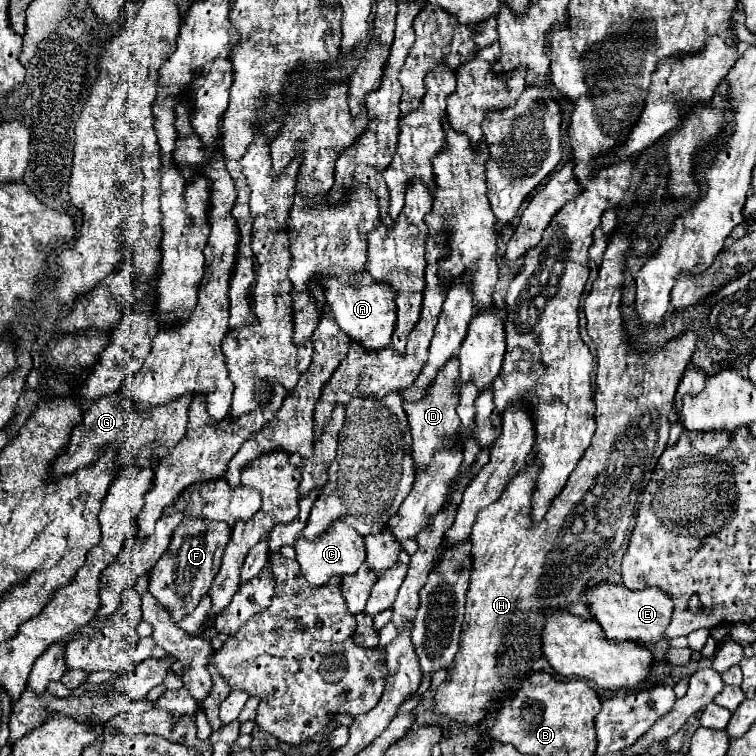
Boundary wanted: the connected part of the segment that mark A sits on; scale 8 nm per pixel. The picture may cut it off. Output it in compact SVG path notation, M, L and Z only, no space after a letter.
M364 270L360 278L354 278L348 284L328 278L324 282L324 294L334 320L354 342L360 342L366 350L382 350L392 342L396 322L396 290L392 286L378 282Z

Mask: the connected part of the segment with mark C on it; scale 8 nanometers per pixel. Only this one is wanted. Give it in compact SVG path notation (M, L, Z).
M334 522L326 532L322 532L314 540L298 538L294 544L294 550L296 550L296 560L302 568L302 574L306 576L308 584L312 584L312 586L322 586L332 576L356 574L360 564L366 560L364 538L352 526L346 526L344 522Z

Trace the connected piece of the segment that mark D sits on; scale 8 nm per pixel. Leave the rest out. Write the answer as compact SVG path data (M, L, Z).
M454 356L452 360L448 360L438 376L432 380L432 386L426 390L426 394L416 400L416 402L404 402L404 410L408 414L410 420L410 428L412 428L412 458L416 464L416 470L422 470L424 466L428 466L428 462L432 460L432 454L444 446L448 446L448 436L458 432L460 420L456 414L456 406L458 406L458 392L456 392L456 378L460 376L460 362L458 356Z

